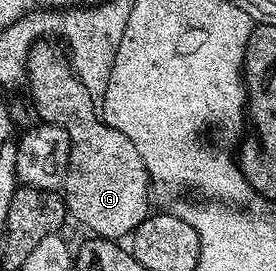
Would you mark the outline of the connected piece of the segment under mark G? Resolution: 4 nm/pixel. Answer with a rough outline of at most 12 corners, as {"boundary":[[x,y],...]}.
{"boundary":[[35,43],[37,118],[69,134],[68,215],[100,239],[151,212],[136,146],[58,43]]}

